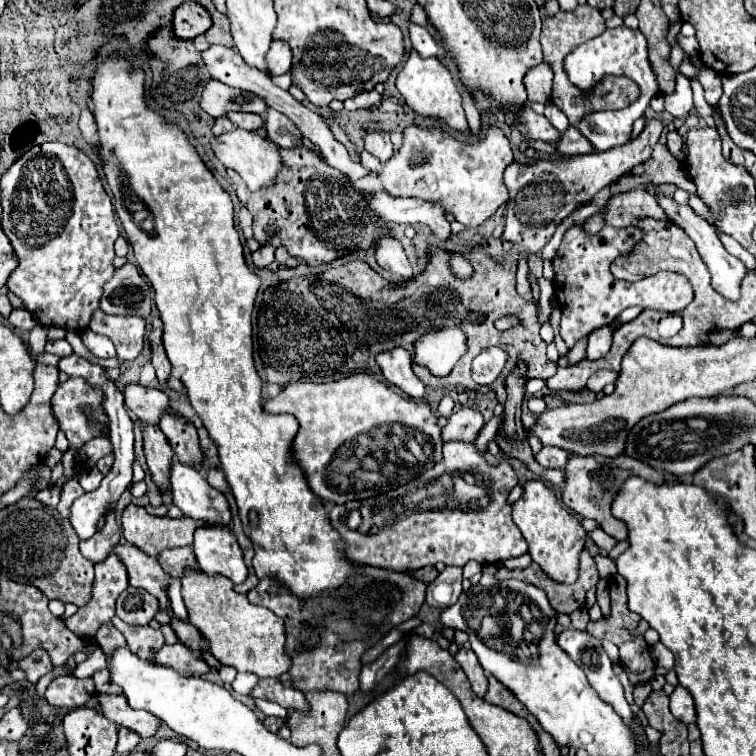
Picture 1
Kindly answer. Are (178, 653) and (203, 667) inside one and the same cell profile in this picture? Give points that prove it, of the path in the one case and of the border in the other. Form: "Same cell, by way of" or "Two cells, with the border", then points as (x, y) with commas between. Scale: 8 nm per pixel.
Same cell, by way of (192, 660)

